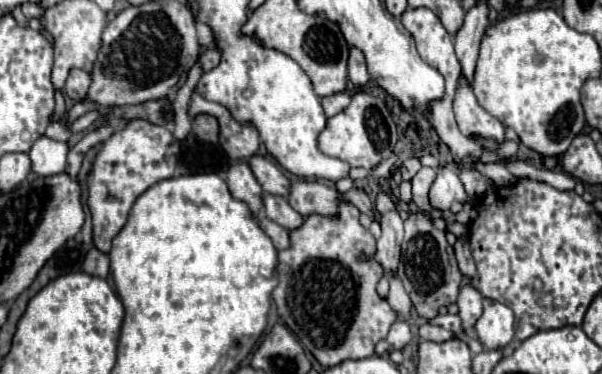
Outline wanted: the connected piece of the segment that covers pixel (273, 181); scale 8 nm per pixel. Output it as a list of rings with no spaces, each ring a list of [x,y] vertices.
[[[252,156],[248,160],[252,174],[256,176],[258,184],[262,186],[264,192],[274,194],[274,196],[288,196],[290,190],[290,182],[288,178],[278,170],[276,164],[272,164],[270,160],[262,158],[262,156]]]

